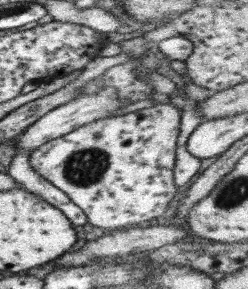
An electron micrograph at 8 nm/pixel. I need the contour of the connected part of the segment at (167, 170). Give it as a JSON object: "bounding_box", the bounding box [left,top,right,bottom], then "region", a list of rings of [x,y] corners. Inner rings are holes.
{"bounding_box":[29,102,180,230],"region":[[[167,102],[119,116],[110,116],[80,126],[64,136],[48,140],[29,154],[31,169],[64,194],[85,214],[88,224],[111,230],[124,230],[140,222],[162,216],[177,189],[173,183],[175,148],[180,132],[180,109]]]}

